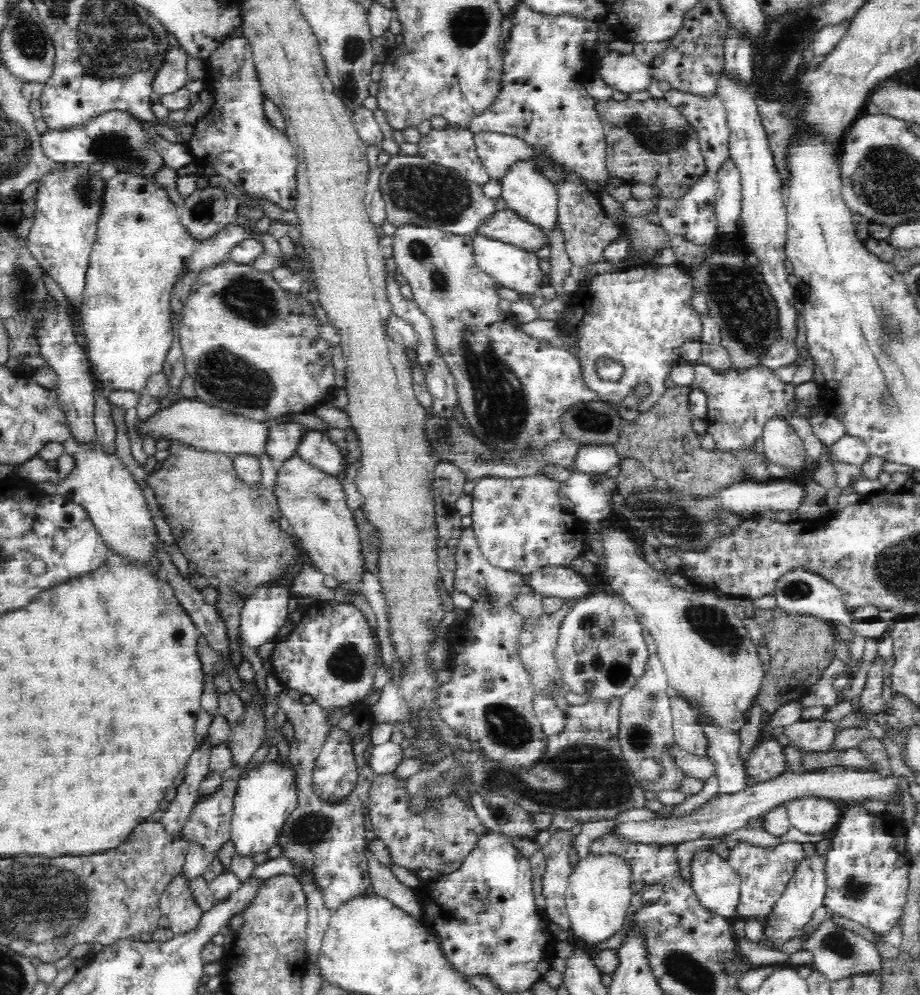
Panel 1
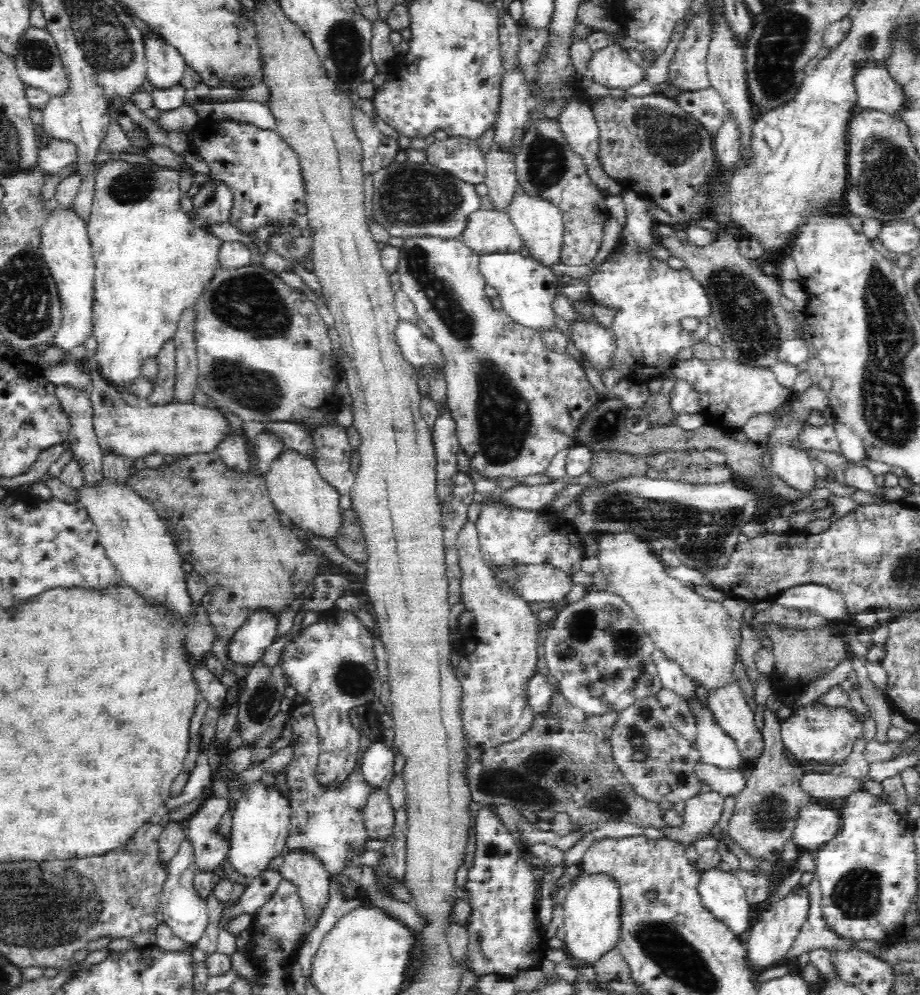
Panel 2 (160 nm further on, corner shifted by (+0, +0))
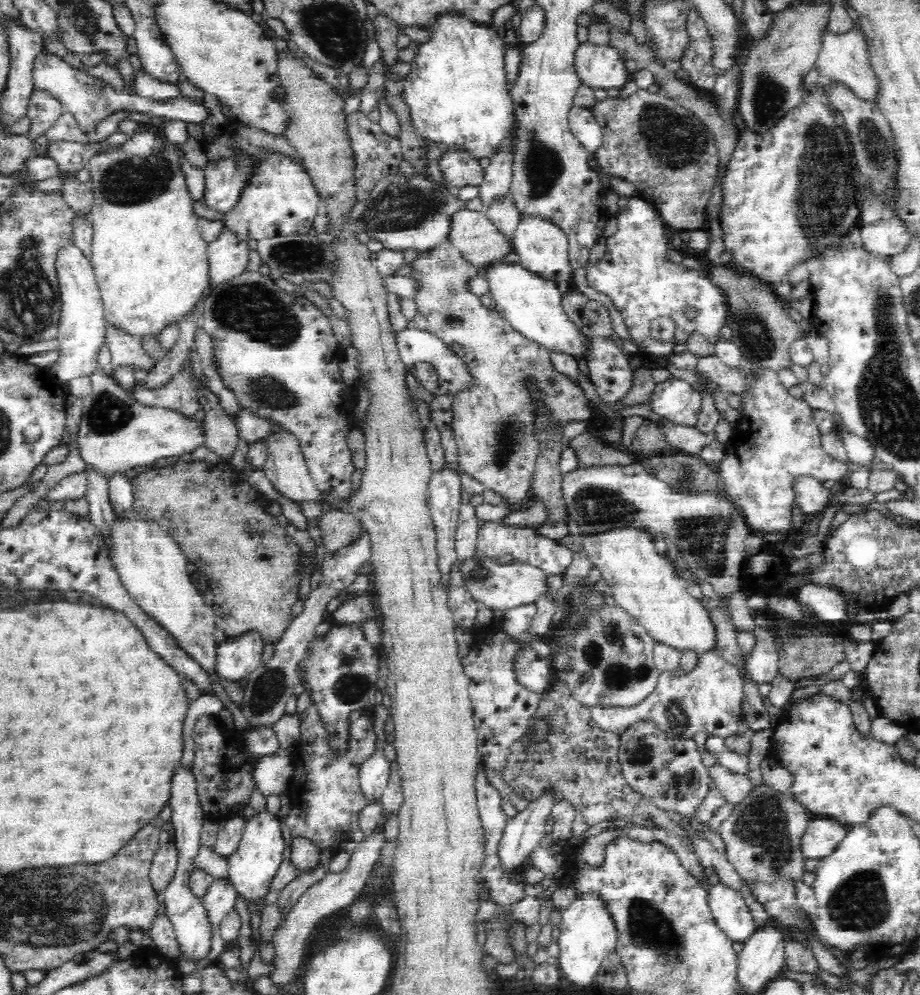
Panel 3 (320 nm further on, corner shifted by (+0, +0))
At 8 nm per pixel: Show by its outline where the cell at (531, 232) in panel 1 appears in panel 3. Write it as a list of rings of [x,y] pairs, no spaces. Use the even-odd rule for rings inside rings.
[[[460,210],[452,216],[452,230],[450,230],[449,243],[460,249],[460,253],[464,259],[472,263],[474,267],[484,267],[491,262],[500,260],[504,256],[508,256],[513,252],[513,239],[510,239],[506,233],[502,232],[498,227],[487,217],[484,210]]]

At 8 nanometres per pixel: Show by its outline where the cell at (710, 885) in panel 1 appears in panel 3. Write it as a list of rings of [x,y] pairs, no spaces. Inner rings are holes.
[[[724,881],[707,886],[707,905],[715,923],[728,935],[732,942],[743,944],[756,929],[752,914],[744,903],[743,895]]]

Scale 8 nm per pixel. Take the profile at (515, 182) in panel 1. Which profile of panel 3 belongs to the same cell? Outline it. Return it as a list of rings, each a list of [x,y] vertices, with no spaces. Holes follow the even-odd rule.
[[[524,213],[519,216],[515,231],[513,232],[513,250],[520,263],[530,271],[544,275],[556,283],[562,280],[571,284],[572,268],[569,265],[569,240],[560,225],[554,223],[550,217],[534,213]]]

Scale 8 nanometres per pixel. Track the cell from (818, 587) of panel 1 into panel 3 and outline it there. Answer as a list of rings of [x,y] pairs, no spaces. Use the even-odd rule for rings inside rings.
[[[800,586],[794,599],[819,622],[832,624],[847,618],[844,595],[824,586]]]

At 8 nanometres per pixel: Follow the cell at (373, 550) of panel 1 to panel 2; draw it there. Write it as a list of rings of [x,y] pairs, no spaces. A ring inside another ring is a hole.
[[[343,510],[343,525],[340,538],[337,541],[338,548],[345,556],[359,563],[366,563],[369,555],[367,552],[367,541],[364,531],[360,526],[358,516],[350,510]]]

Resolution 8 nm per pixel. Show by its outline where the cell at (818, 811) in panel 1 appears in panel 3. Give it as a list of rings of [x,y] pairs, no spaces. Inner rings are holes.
[[[812,815],[808,826],[801,834],[801,851],[804,858],[813,858],[819,861],[836,848],[844,838],[846,825],[830,817]]]

